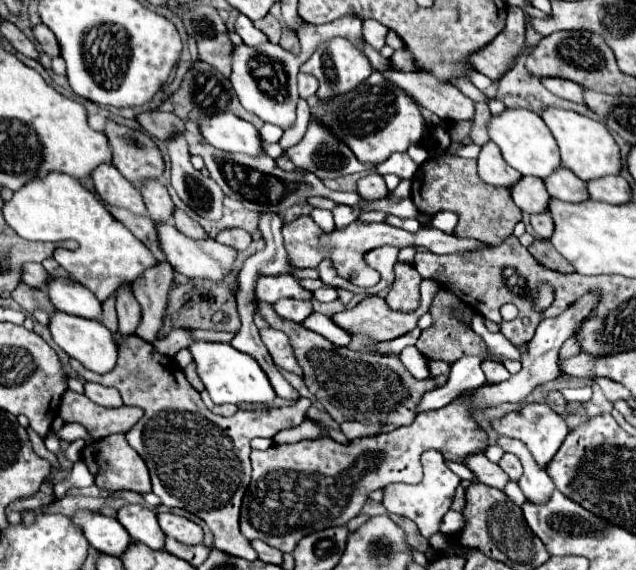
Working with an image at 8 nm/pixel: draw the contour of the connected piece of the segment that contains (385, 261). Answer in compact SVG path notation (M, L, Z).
M381 246L377 250L371 250L371 268L375 268L381 274L381 282L371 288L371 294L381 292L383 288L391 286L395 276L393 276L393 266L397 262L397 248L393 246Z

